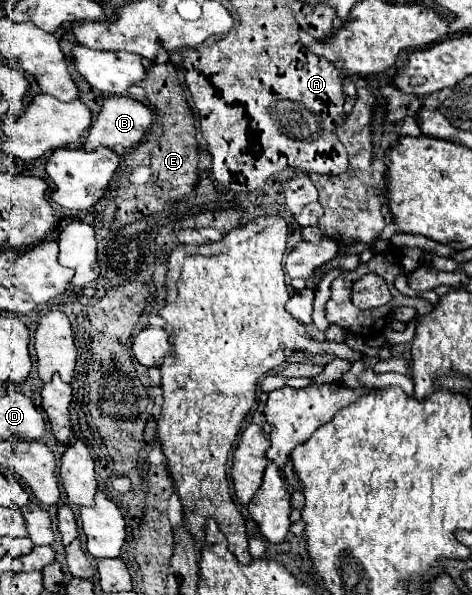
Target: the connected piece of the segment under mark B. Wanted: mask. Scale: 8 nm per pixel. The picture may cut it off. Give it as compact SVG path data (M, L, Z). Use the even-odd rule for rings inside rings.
M111 95L107 99L103 99L101 111L97 113L97 117L93 119L89 131L87 131L87 139L81 145L81 149L89 151L95 149L99 145L111 147L111 149L129 149L135 147L137 143L141 143L145 131L151 127L153 123L153 113L149 107L145 107L143 103L131 99L131 97L123 97L123 95Z

